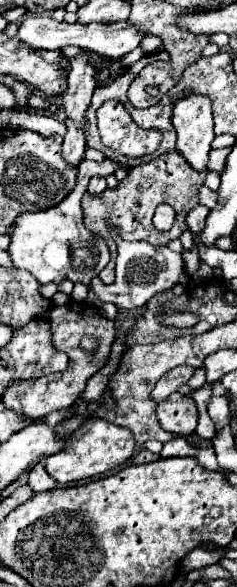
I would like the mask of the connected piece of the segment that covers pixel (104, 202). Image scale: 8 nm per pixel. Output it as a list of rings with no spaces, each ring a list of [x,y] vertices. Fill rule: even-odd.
[[[169,151],[169,153],[153,159],[151,163],[143,163],[143,165],[137,165],[137,167],[131,167],[127,177],[119,183],[119,187],[107,189],[101,195],[89,195],[89,193],[83,195],[83,201],[81,201],[83,223],[85,223],[85,227],[91,233],[95,233],[97,237],[105,237],[107,239],[107,247],[109,247],[109,253],[111,253],[111,261],[99,273],[103,283],[113,283],[115,281],[117,245],[113,243],[113,239],[107,237],[107,229],[101,223],[107,223],[107,221],[117,223],[117,227],[121,229],[121,237],[125,241],[139,241],[139,239],[143,239],[143,241],[147,241],[151,245],[167,245],[167,241],[177,239],[183,233],[183,229],[187,229],[185,215],[187,215],[189,209],[193,209],[199,203],[197,189],[203,185],[203,179],[205,179],[205,173],[193,171],[187,165],[187,161],[183,161],[183,157],[177,151]],[[159,203],[173,205],[173,209],[177,213],[175,215],[175,223],[173,223],[173,227],[169,231],[157,231],[153,227],[153,223],[151,223],[153,211],[155,211],[155,207]]]

